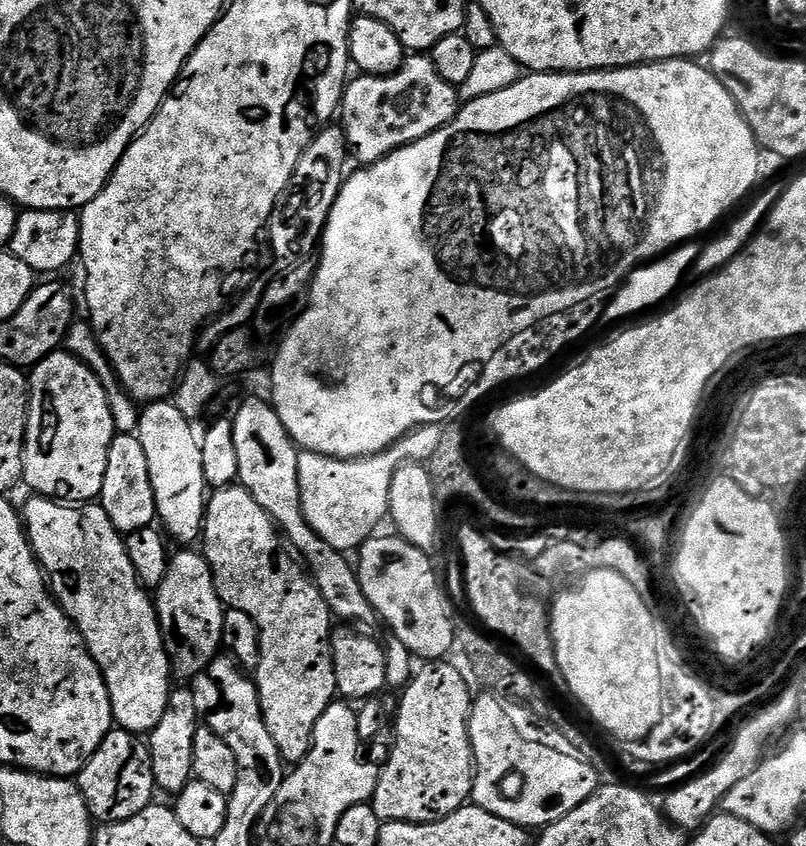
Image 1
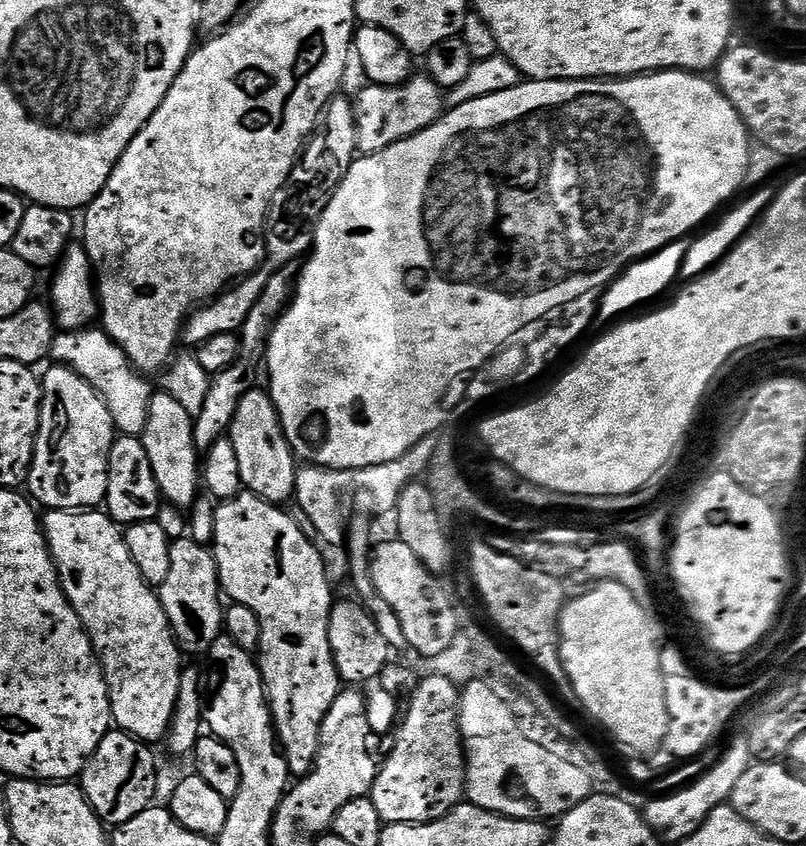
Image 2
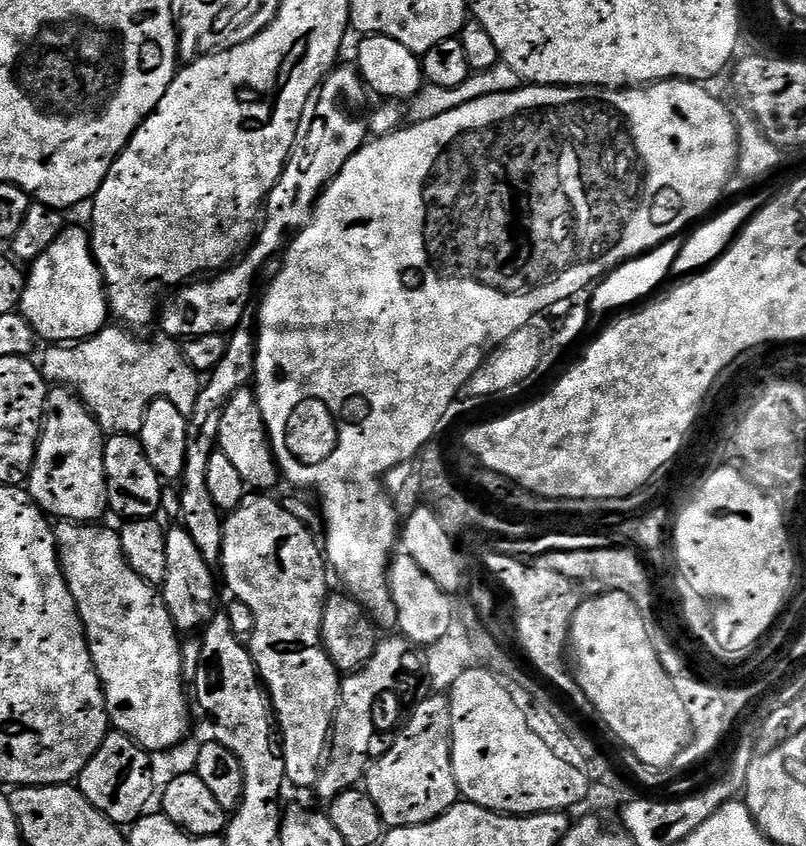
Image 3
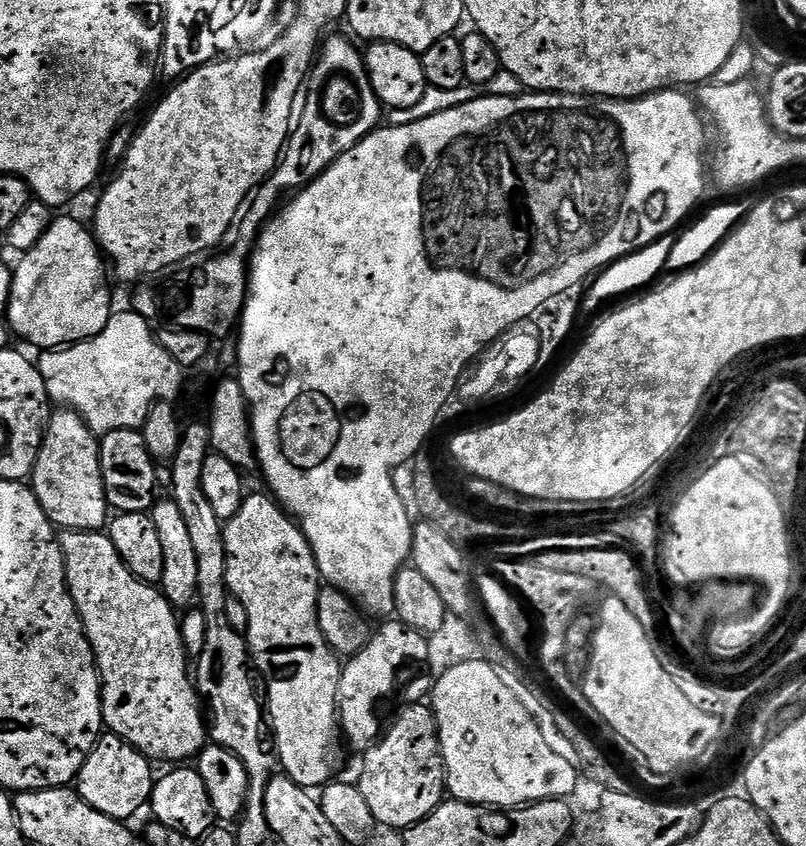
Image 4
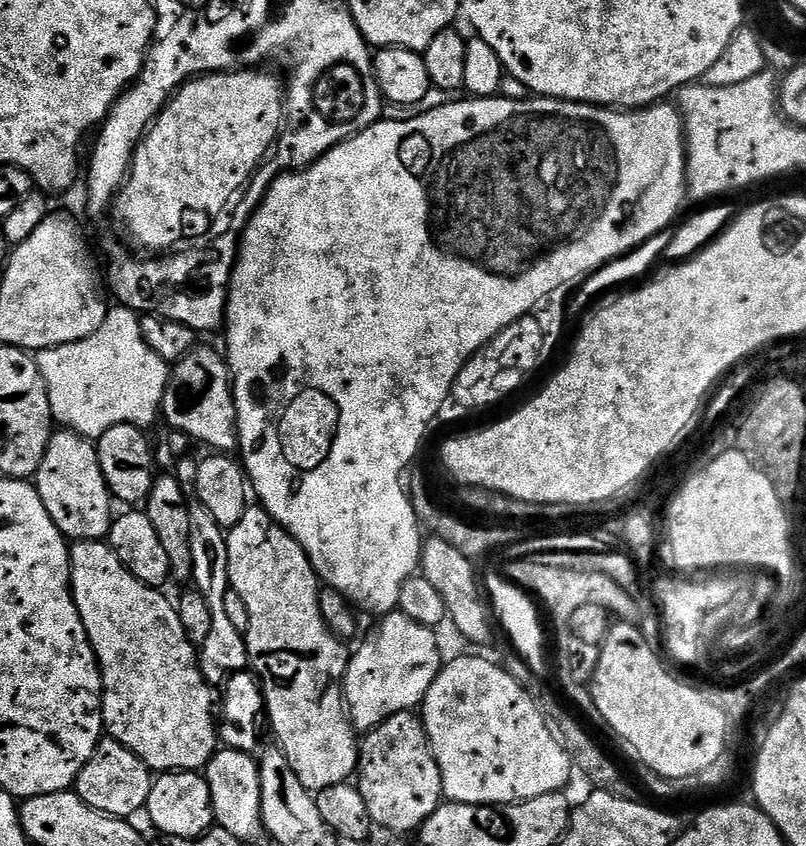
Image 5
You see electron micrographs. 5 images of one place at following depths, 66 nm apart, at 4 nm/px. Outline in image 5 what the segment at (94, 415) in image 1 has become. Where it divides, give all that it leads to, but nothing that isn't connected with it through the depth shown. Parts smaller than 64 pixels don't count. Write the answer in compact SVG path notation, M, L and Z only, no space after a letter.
M53 431L50 442L46 446L46 454L36 471L34 483L36 493L42 498L42 506L46 506L46 514L50 514L54 526L58 526L60 533L69 541L104 540L107 537L114 519L114 511L112 512L114 497L108 490L108 483L102 474L102 466L98 462L96 445L93 441L79 436L77 432Z

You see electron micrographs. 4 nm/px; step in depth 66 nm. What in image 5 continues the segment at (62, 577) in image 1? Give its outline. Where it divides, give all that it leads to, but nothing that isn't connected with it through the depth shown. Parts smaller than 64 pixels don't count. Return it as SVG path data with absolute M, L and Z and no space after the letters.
M77 540L71 545L68 557L70 558L70 574L72 575L72 597L78 606L82 626L86 626L88 641L94 650L97 662L100 664L100 677L104 683L102 697L104 732L111 739L122 742L122 746L126 746L126 750L130 750L135 756L142 758L142 762L153 773L200 772L207 769L212 757L218 751L218 724L214 719L214 700L212 704L212 692L208 689L209 681L200 671L197 645L192 644L190 638L187 637L186 630L183 629L182 622L179 621L177 605L172 600L168 601L163 596L165 593L161 589L146 586L141 580L134 578L134 574L130 574L130 570L126 570L126 566L122 566L118 554L114 554L114 550L104 540Z

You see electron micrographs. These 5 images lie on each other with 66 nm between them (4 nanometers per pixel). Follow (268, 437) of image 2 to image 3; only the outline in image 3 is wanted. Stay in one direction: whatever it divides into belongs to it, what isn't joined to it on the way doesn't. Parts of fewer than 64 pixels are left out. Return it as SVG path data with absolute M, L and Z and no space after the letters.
M251 387L240 388L224 407L218 438L218 451L230 458L230 463L238 469L238 474L242 474L249 489L272 490L268 488L274 487L276 480L281 479L280 469L276 467L276 456L272 452L272 441L268 439L268 431L262 418L262 410Z

